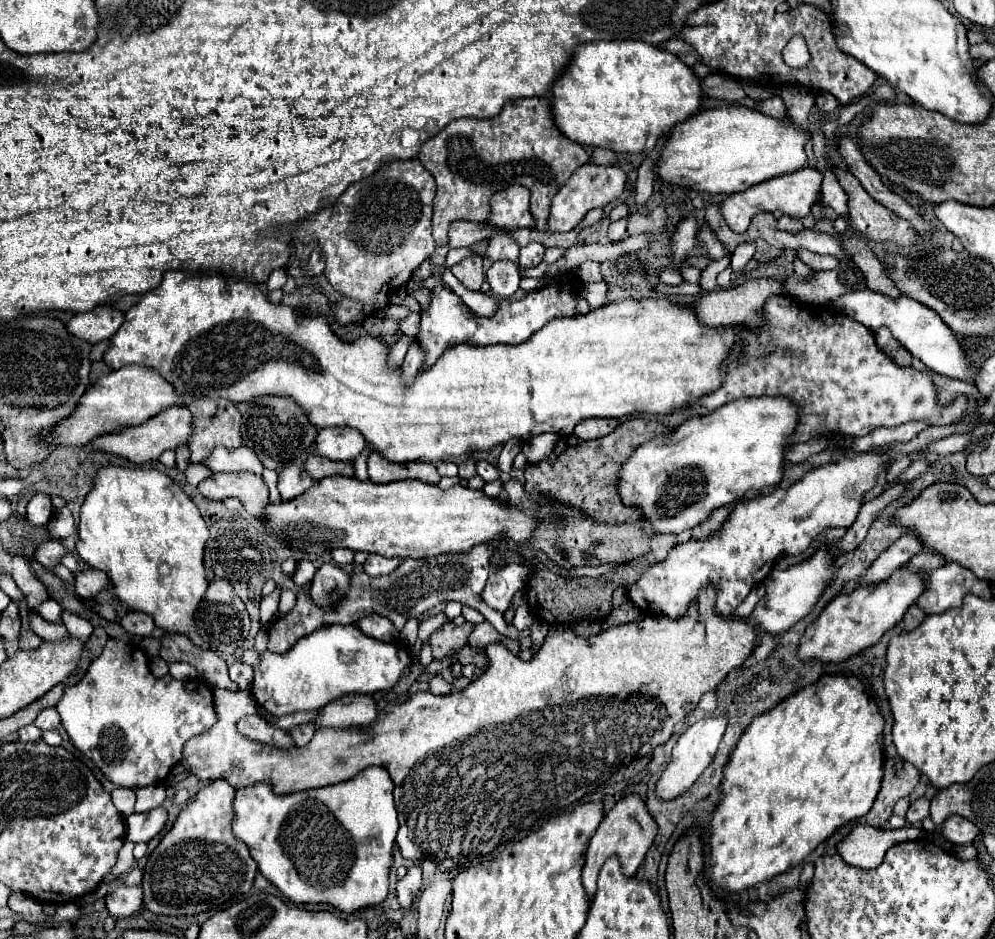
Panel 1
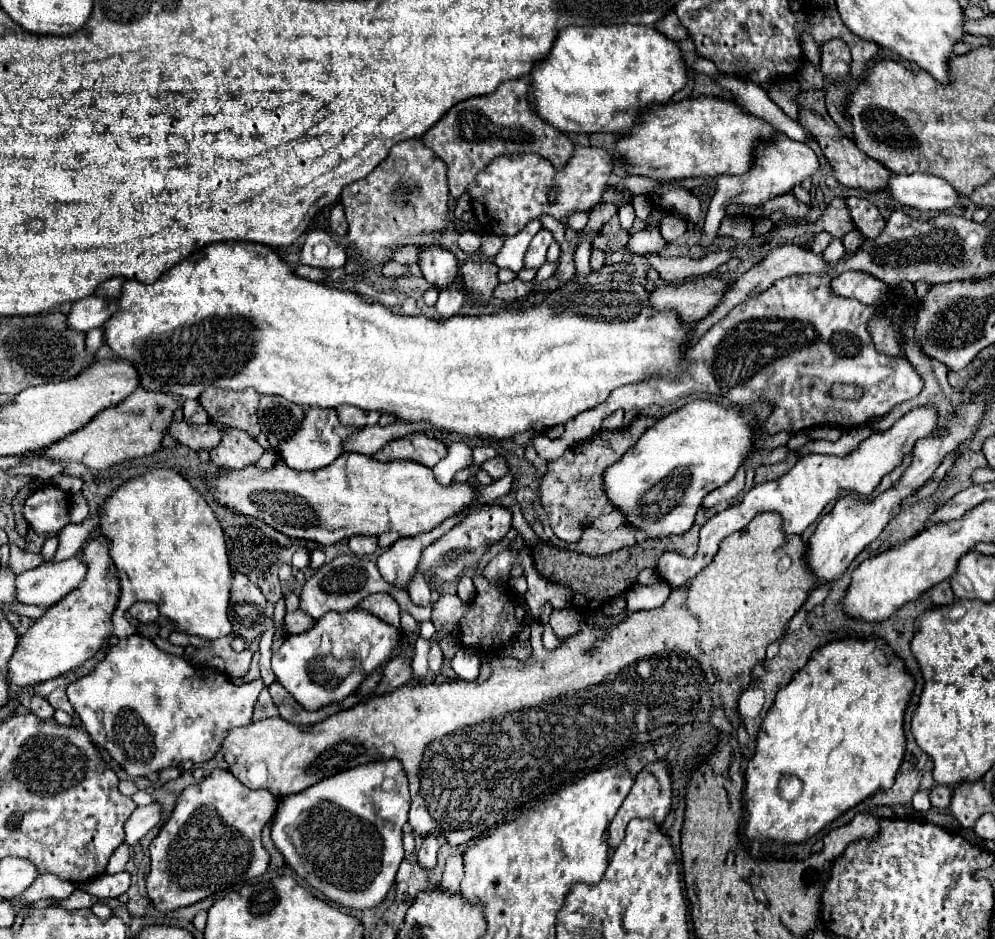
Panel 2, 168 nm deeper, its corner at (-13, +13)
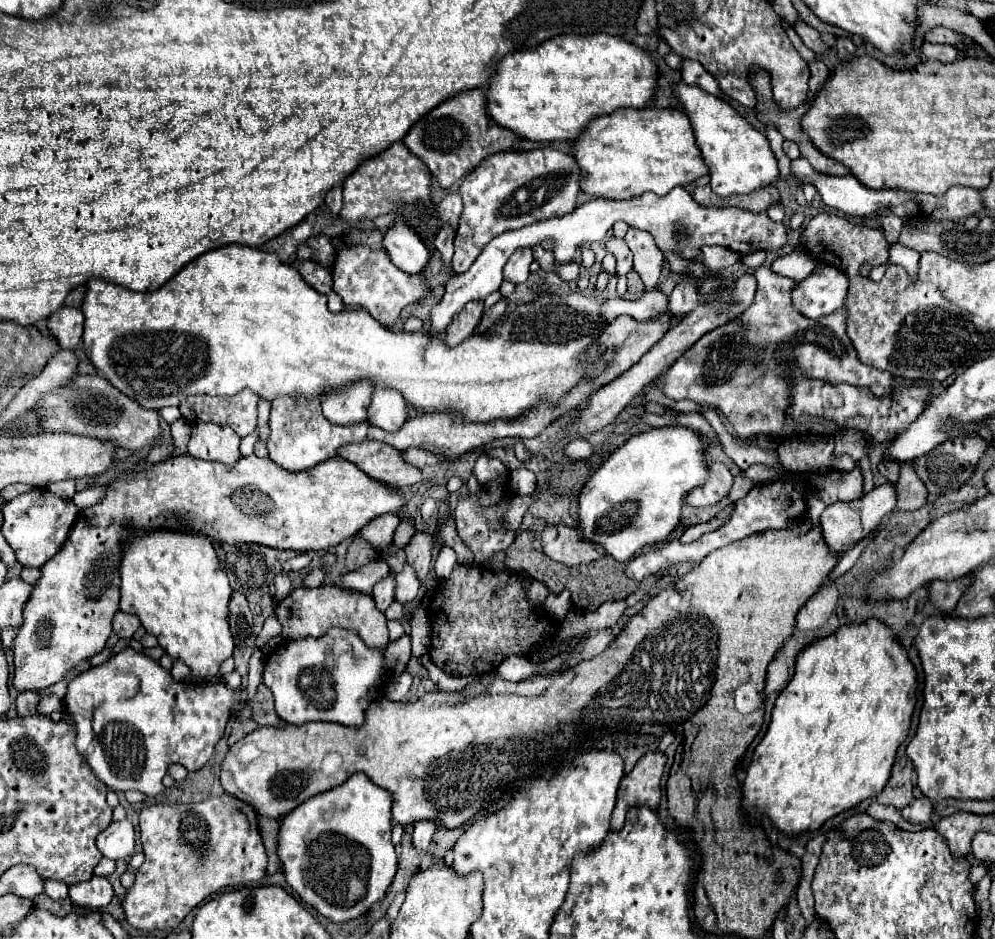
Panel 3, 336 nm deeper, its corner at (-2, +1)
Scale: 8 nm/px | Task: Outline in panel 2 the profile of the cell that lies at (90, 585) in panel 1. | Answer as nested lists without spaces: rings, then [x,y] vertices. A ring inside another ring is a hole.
[[[78,558],[64,562],[44,562],[34,570],[16,576],[16,592],[20,602],[50,606],[60,602],[68,592],[76,590],[86,576],[86,564]]]

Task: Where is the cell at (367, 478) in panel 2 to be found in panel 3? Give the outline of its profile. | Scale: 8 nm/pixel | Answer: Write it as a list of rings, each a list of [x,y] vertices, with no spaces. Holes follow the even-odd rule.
[[[189,454],[171,456],[159,464],[125,468],[111,484],[107,484],[107,492],[101,502],[79,512],[79,518],[61,546],[61,552],[41,566],[41,578],[37,580],[23,610],[25,624],[19,628],[13,646],[13,686],[19,692],[43,690],[59,682],[81,660],[87,660],[105,648],[111,634],[113,614],[119,610],[119,564],[123,560],[125,542],[131,534],[153,530],[201,532],[211,540],[227,544],[261,544],[279,550],[289,548],[307,552],[337,546],[357,534],[369,520],[385,512],[401,514],[403,508],[405,502],[401,494],[365,476],[355,464],[349,464],[339,456],[305,472],[285,472],[285,468],[277,468],[273,460],[257,458],[255,454],[241,456],[233,468],[225,468],[225,464],[213,464],[209,460],[197,460]]]

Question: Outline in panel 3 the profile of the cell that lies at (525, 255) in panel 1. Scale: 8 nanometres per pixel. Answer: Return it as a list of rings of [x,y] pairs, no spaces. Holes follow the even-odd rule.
[[[521,248],[511,254],[503,268],[503,278],[511,280],[513,284],[521,284],[529,278],[529,266],[533,262],[533,252],[531,248]]]

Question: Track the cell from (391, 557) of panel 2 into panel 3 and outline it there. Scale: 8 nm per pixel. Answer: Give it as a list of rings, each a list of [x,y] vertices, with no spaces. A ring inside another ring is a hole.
[[[383,578],[375,588],[373,588],[373,592],[371,592],[371,596],[373,596],[373,600],[375,600],[375,606],[381,610],[381,612],[385,612],[387,608],[389,608],[389,604],[395,600],[395,582],[393,582],[393,578]]]

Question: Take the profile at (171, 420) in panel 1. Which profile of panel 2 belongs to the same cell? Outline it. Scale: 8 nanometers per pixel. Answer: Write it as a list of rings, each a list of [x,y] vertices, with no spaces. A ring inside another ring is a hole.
[[[138,388],[126,400],[122,400],[122,404],[106,408],[94,420],[90,420],[90,424],[86,424],[78,432],[72,432],[70,436],[52,444],[52,448],[46,448],[42,452],[50,460],[60,460],[62,464],[82,462],[88,468],[98,470],[110,468],[130,458],[148,456],[162,448],[162,440],[168,432],[170,420],[174,418],[176,408],[180,406],[182,402],[176,400],[176,396],[164,396],[164,392],[144,392],[144,388]]]

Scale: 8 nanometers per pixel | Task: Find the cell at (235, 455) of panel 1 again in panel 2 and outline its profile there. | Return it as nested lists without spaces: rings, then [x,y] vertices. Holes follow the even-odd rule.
[[[172,422],[168,428],[168,434],[172,434],[180,444],[186,444],[188,448],[200,452],[212,452],[214,448],[220,446],[220,440],[224,436],[224,430],[228,430],[228,426],[220,426],[220,424],[204,424],[204,426],[196,426],[196,424],[186,424],[186,422]]]

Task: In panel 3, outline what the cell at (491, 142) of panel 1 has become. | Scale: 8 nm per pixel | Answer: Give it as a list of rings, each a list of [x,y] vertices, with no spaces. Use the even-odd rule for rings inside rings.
[[[473,88],[447,98],[429,114],[419,118],[413,124],[413,130],[405,134],[403,144],[429,166],[431,174],[443,188],[449,188],[467,172],[471,172],[483,158],[501,150],[511,150],[511,144],[517,146],[519,140],[521,138],[517,134],[489,120],[485,114],[485,90]]]

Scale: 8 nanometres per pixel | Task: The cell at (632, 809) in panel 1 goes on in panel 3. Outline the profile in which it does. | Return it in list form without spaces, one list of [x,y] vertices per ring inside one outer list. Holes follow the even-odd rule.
[[[647,752],[641,756],[641,760],[635,764],[635,768],[623,776],[619,792],[617,792],[617,804],[611,818],[611,830],[621,830],[625,814],[631,806],[637,804],[649,804],[649,808],[659,806],[661,798],[661,776],[665,770],[667,756],[663,752]]]

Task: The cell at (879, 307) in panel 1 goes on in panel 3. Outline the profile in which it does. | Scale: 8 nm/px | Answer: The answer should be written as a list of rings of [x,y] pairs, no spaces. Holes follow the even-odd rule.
[[[823,266],[795,284],[793,304],[807,318],[821,318],[845,304],[847,288],[847,276],[839,268]]]

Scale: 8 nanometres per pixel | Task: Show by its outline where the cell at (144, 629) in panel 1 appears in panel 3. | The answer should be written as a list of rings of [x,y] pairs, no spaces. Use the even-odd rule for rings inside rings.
[[[117,612],[115,618],[113,618],[113,632],[119,636],[119,638],[131,638],[137,628],[141,626],[139,618],[133,616],[133,614],[125,614],[125,612]]]

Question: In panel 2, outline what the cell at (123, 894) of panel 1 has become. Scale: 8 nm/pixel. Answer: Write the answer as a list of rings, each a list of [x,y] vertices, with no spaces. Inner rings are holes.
[[[118,872],[118,874],[102,874],[86,884],[80,886],[82,890],[90,892],[96,898],[118,898],[130,888],[130,874],[128,872]]]

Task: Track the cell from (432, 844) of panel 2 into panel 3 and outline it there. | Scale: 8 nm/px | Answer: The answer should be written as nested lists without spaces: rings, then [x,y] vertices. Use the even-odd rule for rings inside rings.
[[[417,820],[417,824],[413,824],[413,846],[419,852],[429,848],[435,828],[437,828],[437,824],[433,824],[433,820]]]

